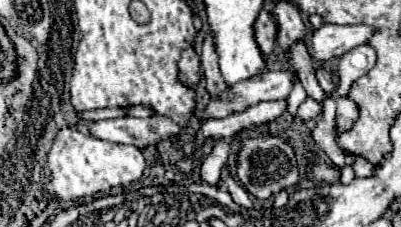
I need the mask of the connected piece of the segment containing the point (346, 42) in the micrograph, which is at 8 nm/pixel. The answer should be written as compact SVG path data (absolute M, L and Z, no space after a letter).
M324 23L320 29L316 29L310 37L310 51L314 61L322 63L332 57L340 57L346 51L362 45L372 35L372 29L366 25L332 25Z

